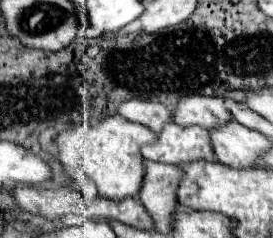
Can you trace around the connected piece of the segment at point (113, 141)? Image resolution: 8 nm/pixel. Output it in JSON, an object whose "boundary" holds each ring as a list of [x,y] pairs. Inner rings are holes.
{"boundary":[[[115,114],[91,128],[85,128],[83,124],[67,126],[53,140],[59,148],[57,160],[63,164],[73,184],[81,184],[83,178],[87,176],[95,180],[99,194],[103,198],[123,200],[127,196],[131,198],[139,196],[143,176],[145,176],[145,166],[143,166],[145,158],[141,156],[141,148],[153,144],[157,140],[157,134],[147,126],[129,122],[127,118]]]}

